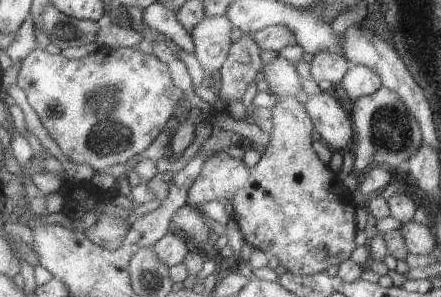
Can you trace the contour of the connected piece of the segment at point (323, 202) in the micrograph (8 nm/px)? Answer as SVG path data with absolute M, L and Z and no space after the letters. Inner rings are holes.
M294 96L280 97L278 104L273 108L273 141L257 166L250 167L246 161L230 156L227 150L212 154L199 179L189 190L189 205L200 207L214 201L230 203L234 219L248 243L277 257L281 266L292 274L308 276L324 269L328 270L330 265L340 266L351 259L351 254L357 247L357 205L351 191L338 179L339 175L336 175L328 164L320 163L318 155L312 149L313 122L306 112L305 105L298 100ZM318 246L328 249L328 255L324 259L318 259L315 254L314 250Z

